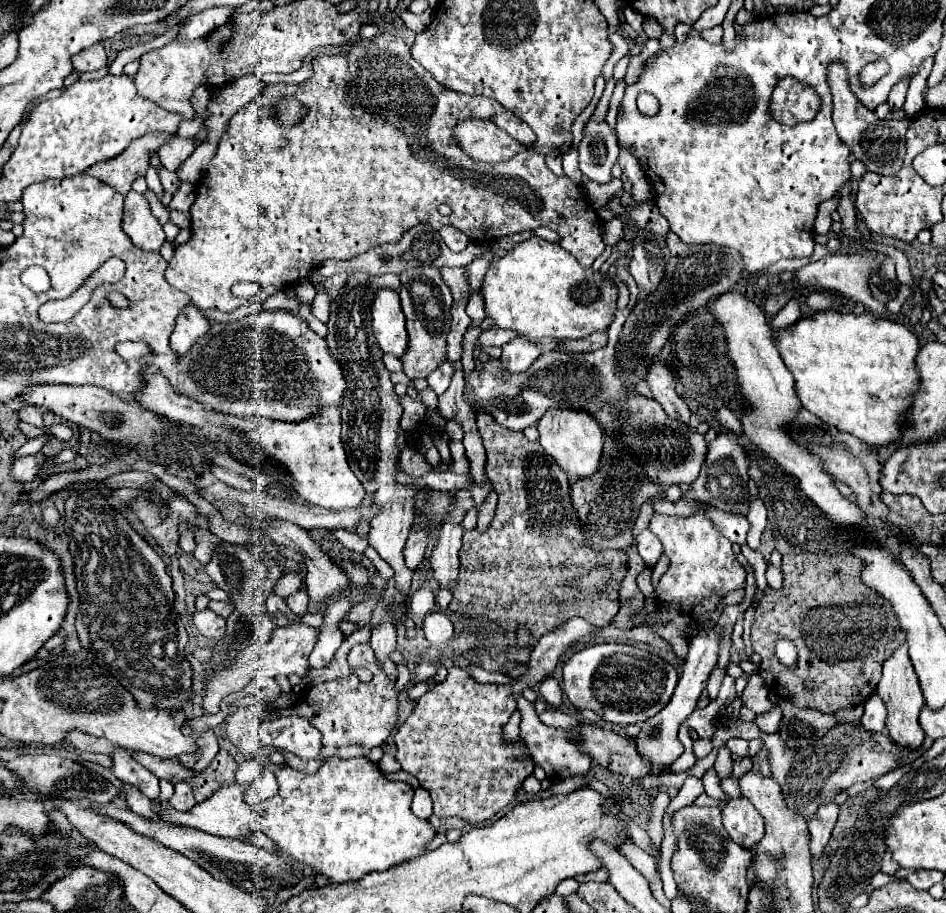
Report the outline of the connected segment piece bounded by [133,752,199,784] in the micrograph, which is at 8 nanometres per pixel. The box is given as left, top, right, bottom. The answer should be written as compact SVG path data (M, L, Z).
M135 752L133 758L135 758L139 764L143 764L147 770L151 770L157 778L169 780L171 784L187 782L189 778L199 776L199 772L195 772L193 768L185 768L177 758L175 758L175 760L163 760L163 758L157 758L157 756L143 754L143 752L141 752L141 754Z

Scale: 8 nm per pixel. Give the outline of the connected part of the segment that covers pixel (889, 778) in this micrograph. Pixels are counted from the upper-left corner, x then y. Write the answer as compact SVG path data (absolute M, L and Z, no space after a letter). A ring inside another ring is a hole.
M906 765L904 767L897 768L896 770L891 771L891 772L887 773L886 775L875 780L874 785L877 788L890 790L895 784L897 784L897 782L901 779L903 774L910 771L910 769L911 769L910 765Z

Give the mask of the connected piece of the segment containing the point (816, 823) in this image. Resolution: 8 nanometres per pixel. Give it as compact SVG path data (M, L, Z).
M829 802L829 804L821 804L819 810L815 812L815 818L809 820L813 860L821 858L823 848L827 846L827 842L831 838L831 830L833 830L833 826L837 822L837 816L839 816L839 806Z

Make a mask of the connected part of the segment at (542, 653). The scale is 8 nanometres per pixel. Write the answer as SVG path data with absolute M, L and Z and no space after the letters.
M575 616L575 618L567 620L561 628L555 628L553 632L543 636L535 644L535 648L529 656L529 662L527 662L527 670L521 676L517 676L511 684L505 684L505 686L481 684L459 668L447 668L447 680L437 684L433 690L425 692L417 700L417 708L413 710L413 714L407 718L407 722L395 734L395 744L397 744L395 758L405 772L413 774L419 780L419 784L425 790L429 790L429 794L433 798L433 814L437 814L441 818L461 816L469 824L477 824L477 822L489 820L493 814L511 806L511 802L517 796L517 790L523 784L523 780L533 774L533 762L531 760L517 760L523 754L525 744L523 742L507 744L501 738L503 726L507 724L509 716L517 710L517 696L525 688L533 688L535 684L543 682L555 670L559 656L571 644L579 642L581 638L591 636L593 632L595 632L593 624Z

